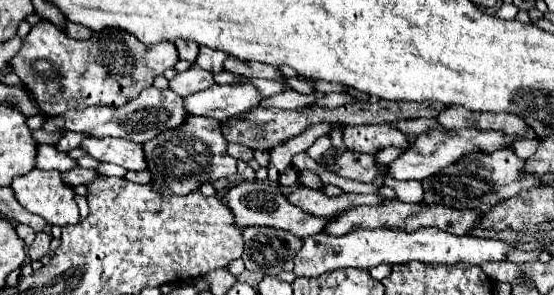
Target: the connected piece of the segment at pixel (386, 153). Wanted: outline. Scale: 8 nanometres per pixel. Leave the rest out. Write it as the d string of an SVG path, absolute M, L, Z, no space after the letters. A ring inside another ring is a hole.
M388 147L388 149L376 153L376 161L378 161L378 165L388 165L388 163L392 163L396 157L400 157L400 155L402 155L400 149L396 151L394 147Z

